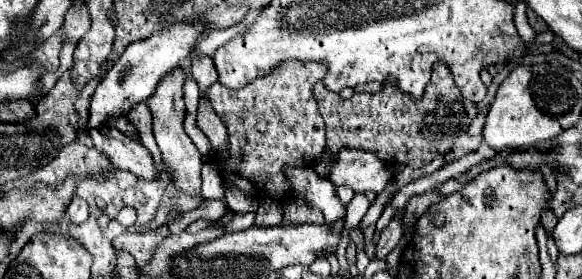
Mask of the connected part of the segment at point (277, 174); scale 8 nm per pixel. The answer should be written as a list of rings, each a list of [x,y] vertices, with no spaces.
[[[285,61],[269,75],[251,81],[243,89],[227,89],[219,81],[207,89],[207,101],[227,127],[231,151],[227,157],[215,157],[223,183],[249,195],[283,201],[291,195],[291,183],[285,177],[287,167],[313,167],[325,149],[325,123],[311,95],[313,83],[321,81],[327,65],[321,61]]]

